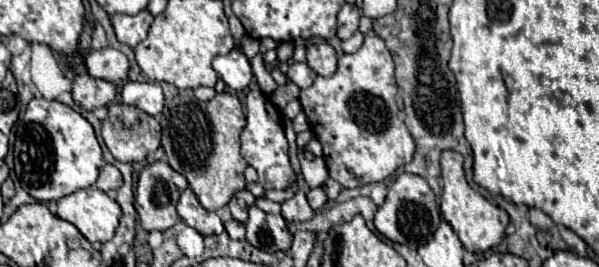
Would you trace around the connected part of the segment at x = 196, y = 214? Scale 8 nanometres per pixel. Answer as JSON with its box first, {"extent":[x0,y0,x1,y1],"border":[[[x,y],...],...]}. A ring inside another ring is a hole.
{"extent":[177,189,225,235],"border":[[[185,189],[181,193],[181,199],[177,203],[177,211],[179,211],[181,219],[187,225],[195,227],[201,235],[219,235],[225,229],[223,223],[221,223],[221,219],[219,219],[219,215],[213,213],[213,211],[207,211],[199,203],[197,195],[191,189]]]}

